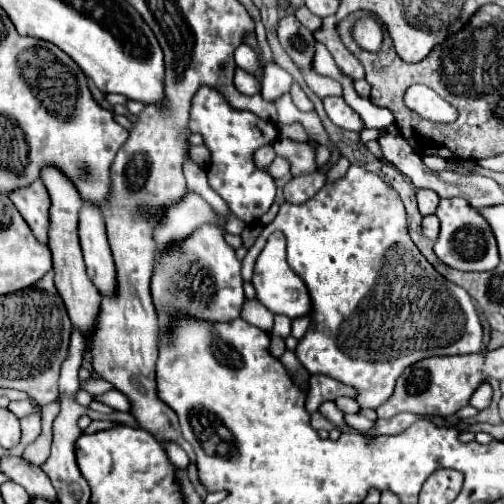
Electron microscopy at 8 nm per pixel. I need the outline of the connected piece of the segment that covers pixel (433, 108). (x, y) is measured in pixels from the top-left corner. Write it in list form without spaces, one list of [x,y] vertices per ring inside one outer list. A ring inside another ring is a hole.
[[[411,86],[405,94],[405,104],[433,122],[453,122],[457,118],[457,110],[427,86]]]

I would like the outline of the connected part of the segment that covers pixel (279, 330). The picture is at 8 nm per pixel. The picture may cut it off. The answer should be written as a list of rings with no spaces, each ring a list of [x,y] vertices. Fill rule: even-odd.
[[[276,315],[274,318],[274,326],[271,334],[286,338],[291,334],[291,324],[292,321],[287,316]]]

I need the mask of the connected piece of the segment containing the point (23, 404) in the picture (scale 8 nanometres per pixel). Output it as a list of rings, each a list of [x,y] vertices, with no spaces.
[[[29,400],[11,402],[11,404],[9,404],[9,408],[11,408],[11,412],[13,412],[17,418],[23,418],[25,414],[35,414],[35,412],[39,412],[39,410],[41,410],[39,406],[33,406]]]

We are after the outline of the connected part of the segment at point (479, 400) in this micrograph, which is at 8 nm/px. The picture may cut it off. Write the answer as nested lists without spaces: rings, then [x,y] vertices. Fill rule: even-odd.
[[[483,382],[483,386],[481,386],[481,388],[477,388],[477,390],[473,392],[473,396],[471,396],[469,404],[477,408],[477,410],[482,411],[489,406],[489,402],[491,402],[491,396],[493,396],[493,390],[491,390],[491,386],[489,386],[487,382]]]

